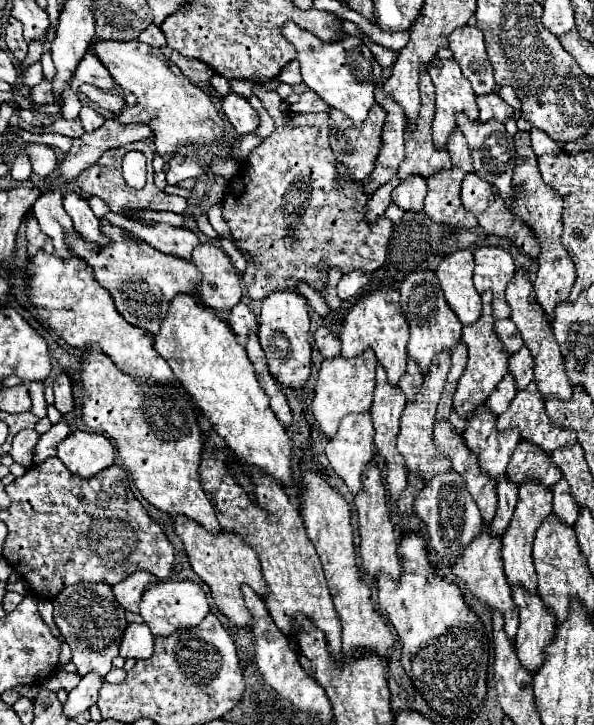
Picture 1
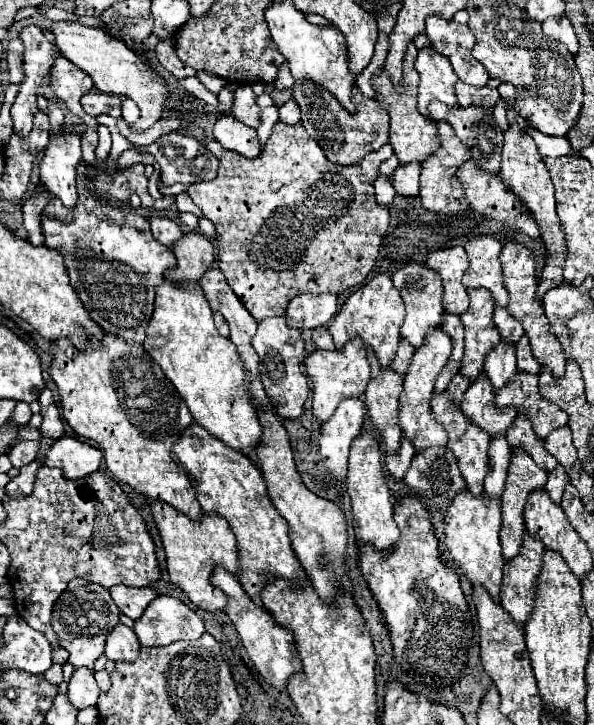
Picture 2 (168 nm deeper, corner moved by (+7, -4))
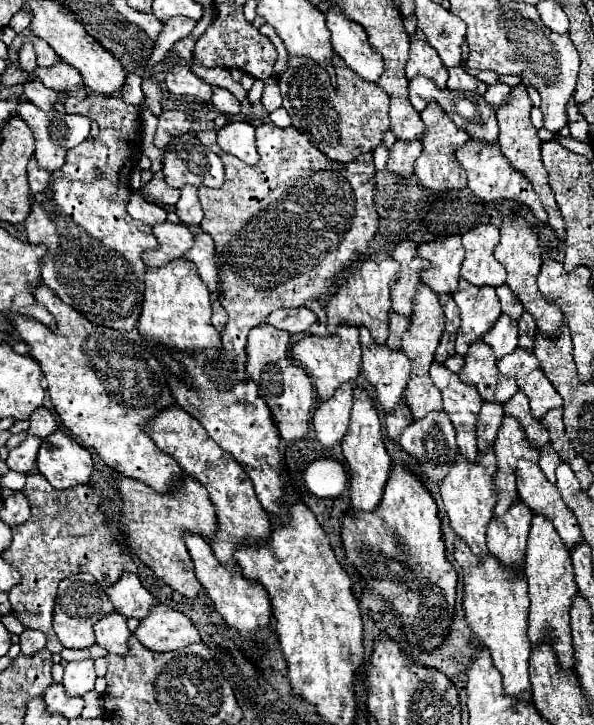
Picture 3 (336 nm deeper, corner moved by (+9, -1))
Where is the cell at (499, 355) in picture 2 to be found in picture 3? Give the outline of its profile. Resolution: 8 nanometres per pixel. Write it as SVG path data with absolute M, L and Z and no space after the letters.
M504 313L496 321L496 327L492 327L492 331L488 331L488 335L484 335L484 341L494 349L496 357L512 353L518 347L516 339L518 339L516 321Z

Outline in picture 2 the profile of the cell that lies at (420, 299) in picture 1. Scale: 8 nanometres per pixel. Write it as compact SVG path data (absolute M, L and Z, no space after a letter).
M410 264L406 268L400 268L392 274L394 288L398 288L404 304L406 304L406 320L400 328L402 338L410 342L414 348L422 346L426 334L430 330L436 330L442 326L444 318L444 306L442 306L442 282L434 270L430 270L424 264Z

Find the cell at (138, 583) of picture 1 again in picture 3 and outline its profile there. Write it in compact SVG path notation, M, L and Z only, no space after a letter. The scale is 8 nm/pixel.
M126 573L124 577L120 577L116 581L116 585L106 587L106 595L110 597L114 609L126 617L134 617L134 619L144 619L150 611L152 605L156 605L158 601L154 599L154 595L150 595L138 575L134 573Z

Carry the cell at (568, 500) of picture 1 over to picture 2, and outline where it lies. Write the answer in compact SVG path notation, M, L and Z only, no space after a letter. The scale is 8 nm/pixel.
M556 466L556 470L548 472L548 482L546 482L544 490L548 492L548 496L550 496L556 504L560 504L566 486L568 486L568 476L566 476L566 470L564 470L562 466Z

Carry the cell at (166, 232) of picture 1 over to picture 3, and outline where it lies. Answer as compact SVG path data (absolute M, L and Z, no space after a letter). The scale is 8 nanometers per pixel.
M134 191L134 193L130 195L128 213L130 213L134 219L138 219L138 221L142 221L142 223L146 223L146 225L150 225L150 227L154 227L154 225L166 221L166 211L164 211L160 205L156 205L156 203L152 203L152 201L146 201L138 191Z

